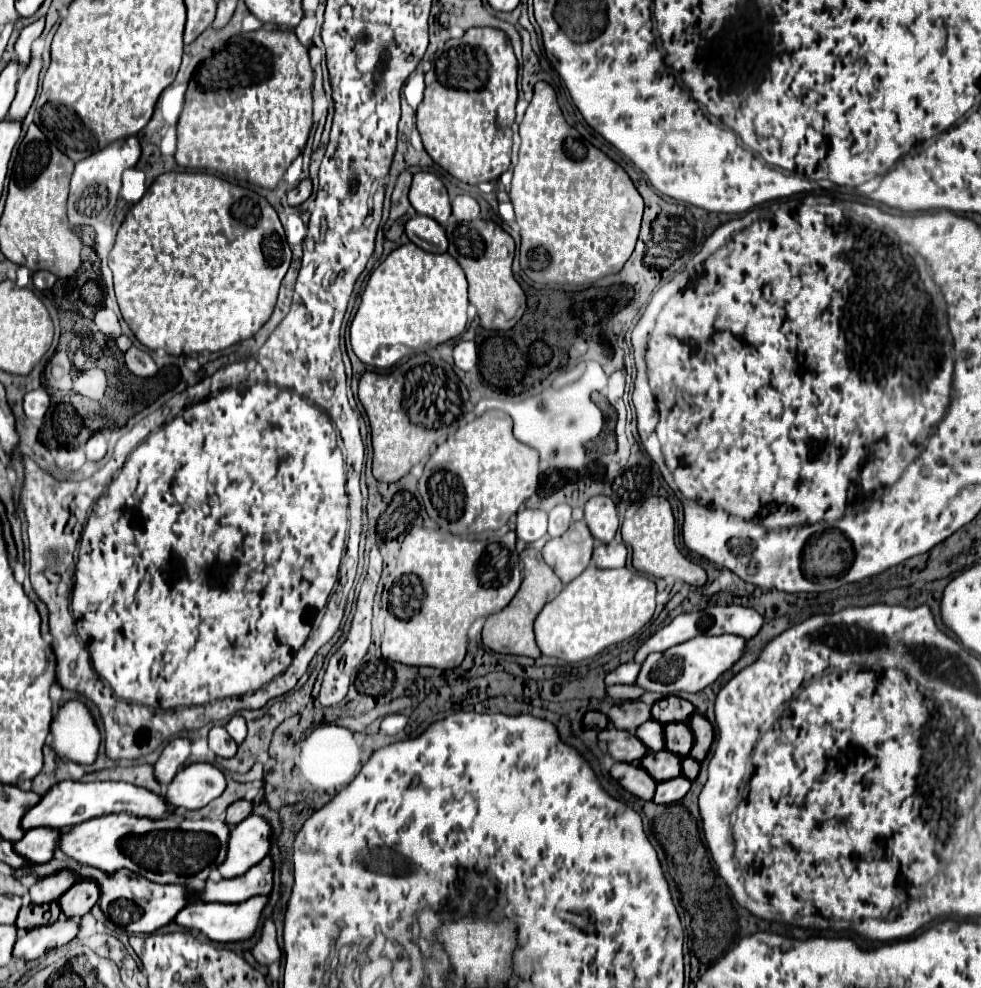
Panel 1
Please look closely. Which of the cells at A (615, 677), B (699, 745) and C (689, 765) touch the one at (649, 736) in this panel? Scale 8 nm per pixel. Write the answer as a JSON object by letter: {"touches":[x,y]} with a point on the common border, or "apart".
{"A":"apart","B":"apart","C":"apart"}

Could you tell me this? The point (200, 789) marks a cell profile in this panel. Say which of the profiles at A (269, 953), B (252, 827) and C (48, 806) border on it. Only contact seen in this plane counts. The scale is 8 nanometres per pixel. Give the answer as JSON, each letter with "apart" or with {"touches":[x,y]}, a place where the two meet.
{"A":"apart","B":"apart","C":{"touches":[169,801]}}

